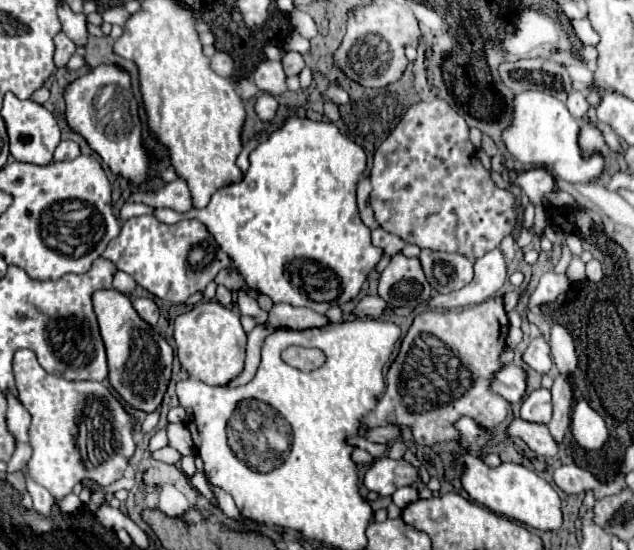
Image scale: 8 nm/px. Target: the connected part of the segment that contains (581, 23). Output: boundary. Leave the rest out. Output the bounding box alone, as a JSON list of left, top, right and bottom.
[570,18,598,46]

